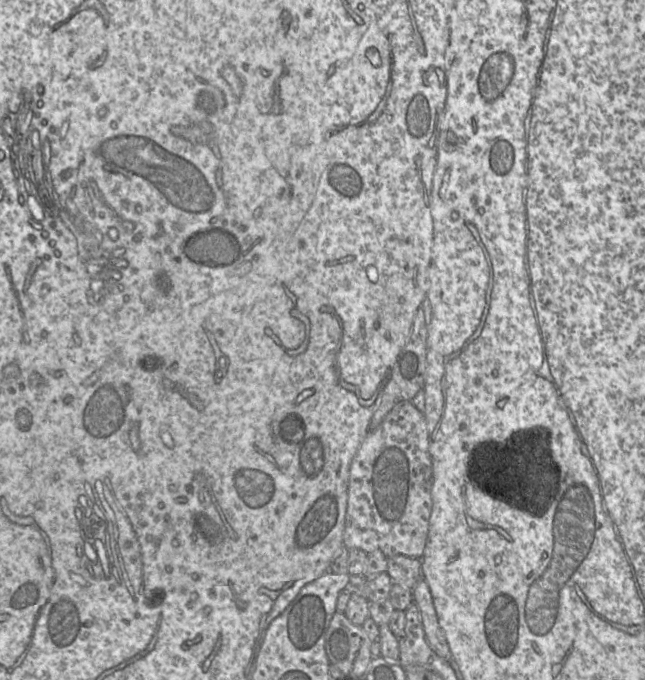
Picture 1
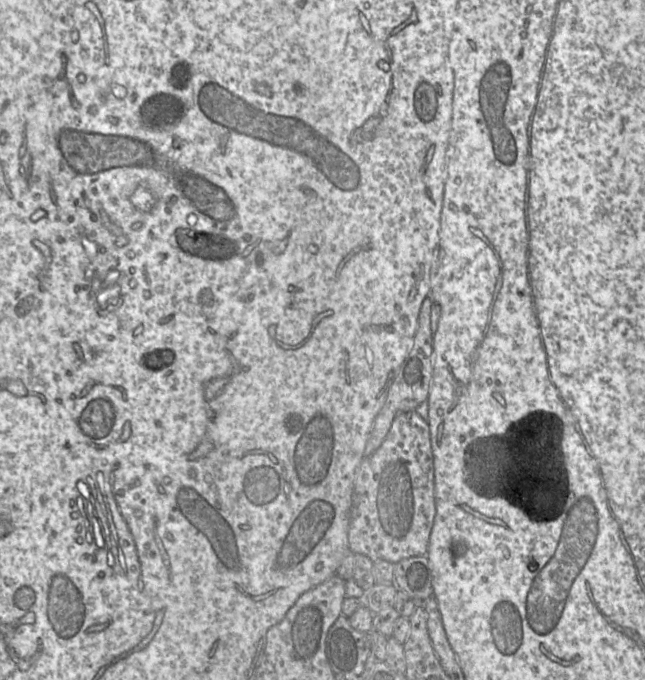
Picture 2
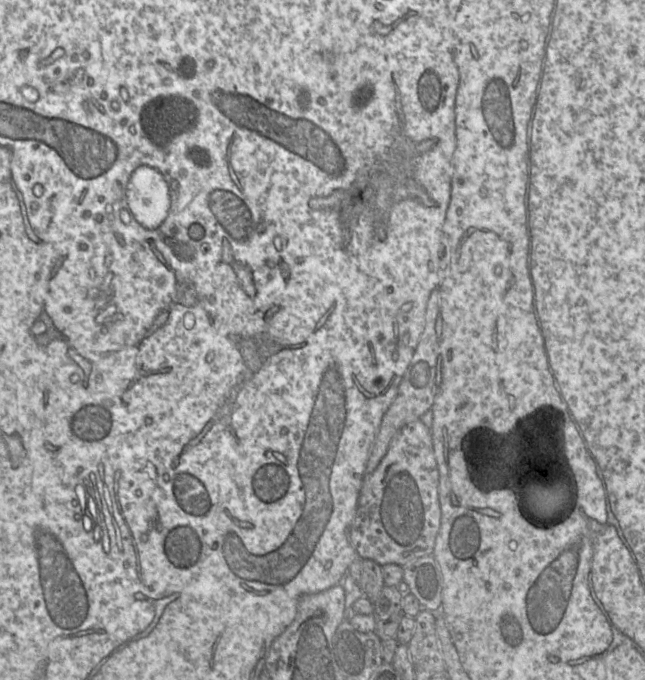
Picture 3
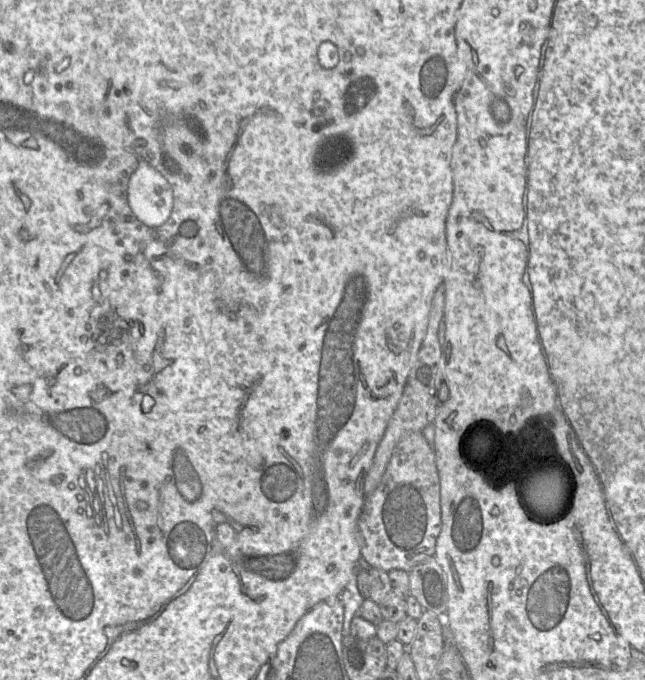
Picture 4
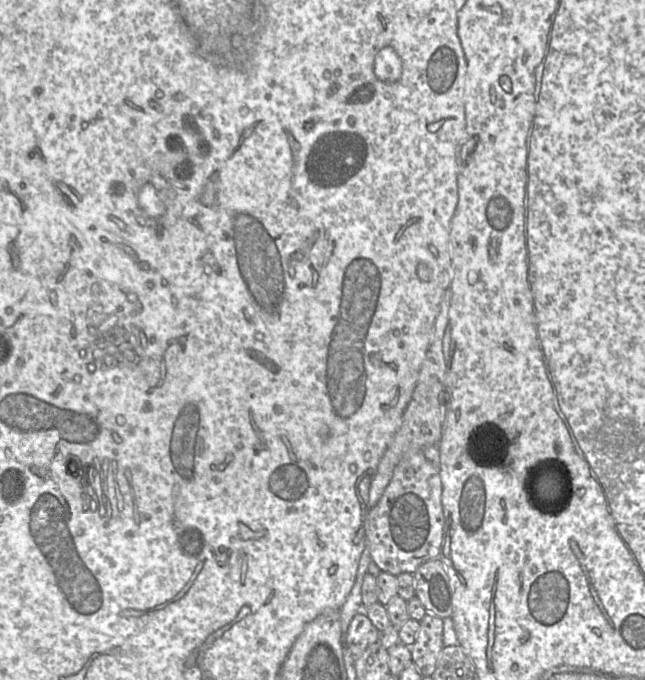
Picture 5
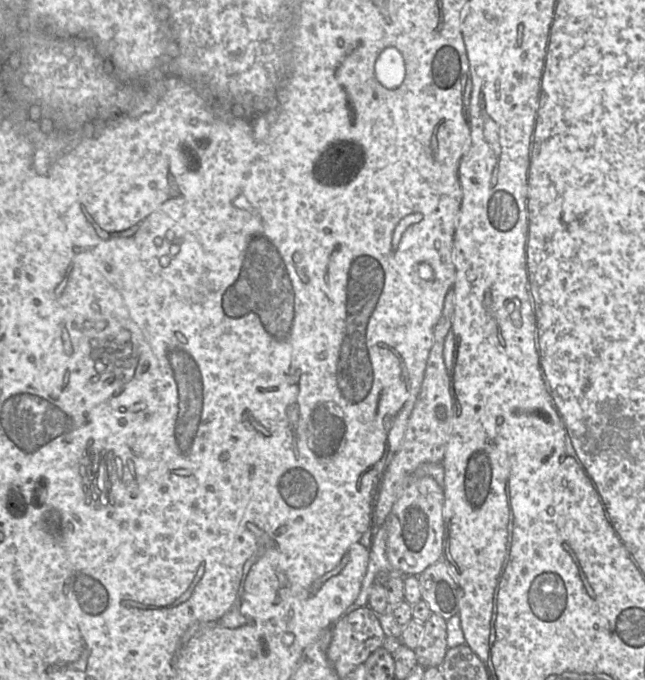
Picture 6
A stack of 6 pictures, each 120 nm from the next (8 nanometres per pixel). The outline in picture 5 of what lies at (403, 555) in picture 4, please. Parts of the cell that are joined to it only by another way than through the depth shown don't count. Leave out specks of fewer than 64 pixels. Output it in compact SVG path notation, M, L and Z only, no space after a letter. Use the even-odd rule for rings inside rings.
M410 451L396 465L391 481L377 504L370 508L365 520L365 546L375 564L383 572L395 576L413 574L423 563L440 558L444 541L444 514L440 468L432 465L422 451Z

